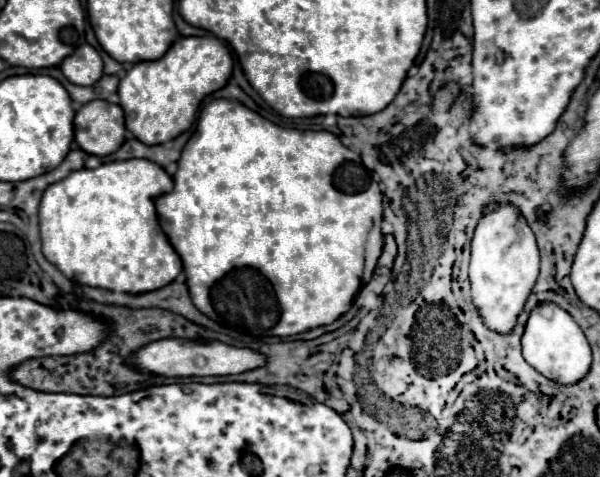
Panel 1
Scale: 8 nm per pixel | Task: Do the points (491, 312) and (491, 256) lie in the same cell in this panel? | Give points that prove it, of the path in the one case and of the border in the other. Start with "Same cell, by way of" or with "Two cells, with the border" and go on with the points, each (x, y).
Same cell, by way of (494, 292)

